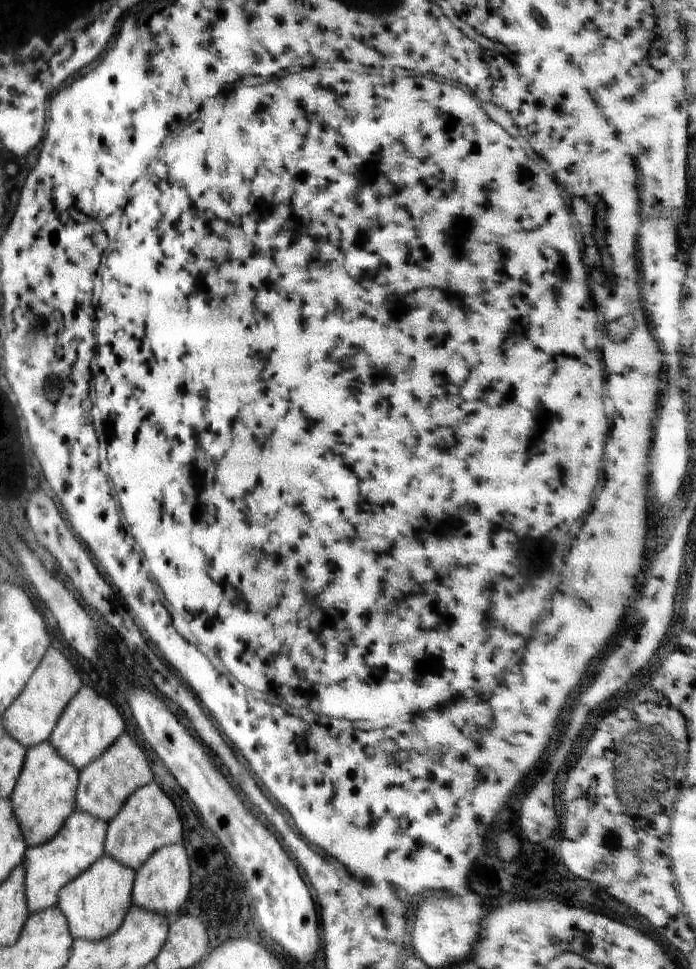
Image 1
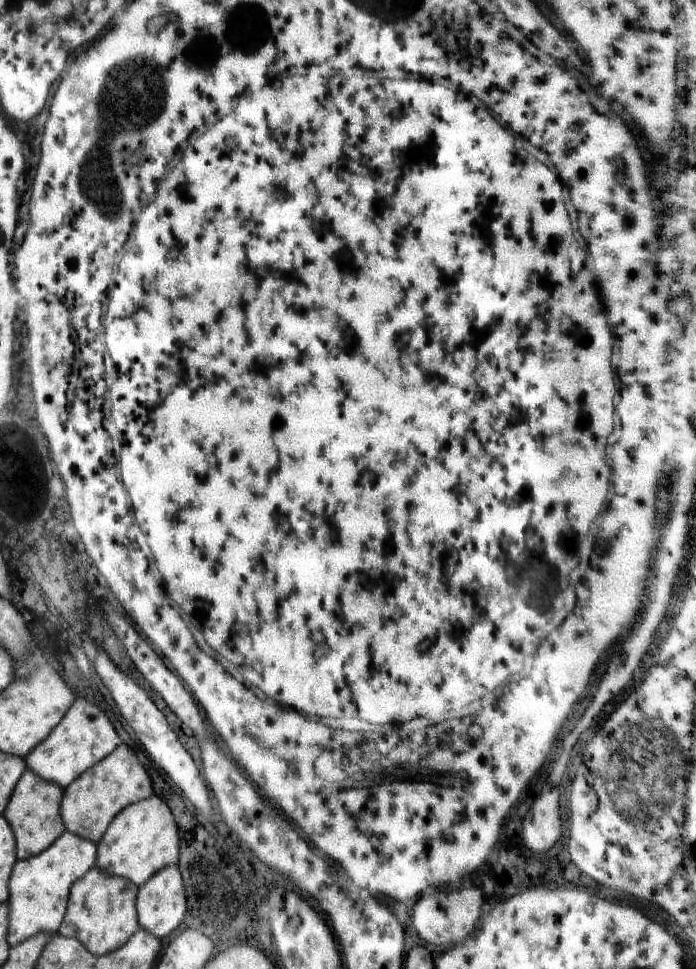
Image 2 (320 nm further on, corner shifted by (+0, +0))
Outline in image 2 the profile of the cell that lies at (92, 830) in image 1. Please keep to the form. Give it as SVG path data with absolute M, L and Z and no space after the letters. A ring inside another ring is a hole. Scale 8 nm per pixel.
M65 831L60 840L54 842L48 849L26 860L17 859L12 876L9 880L9 946L15 947L38 933L54 935L59 933L64 915L67 911L69 892L76 881L80 881L97 862L97 845L89 840L79 837L77 834Z

